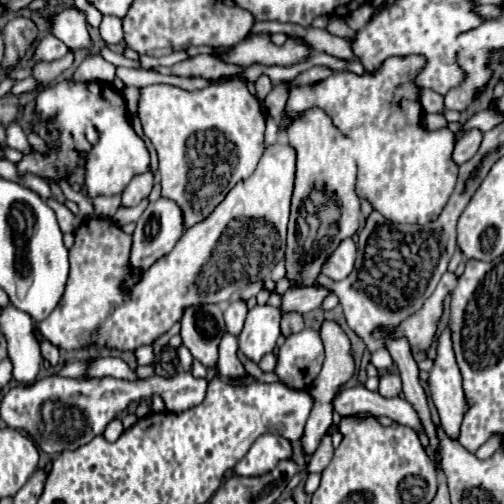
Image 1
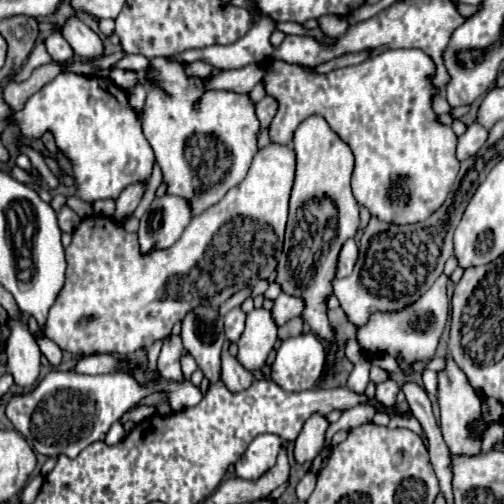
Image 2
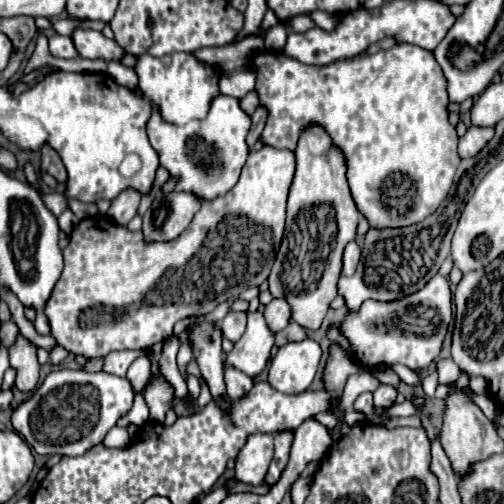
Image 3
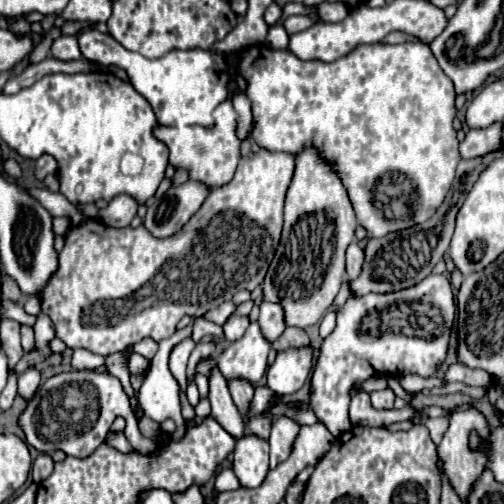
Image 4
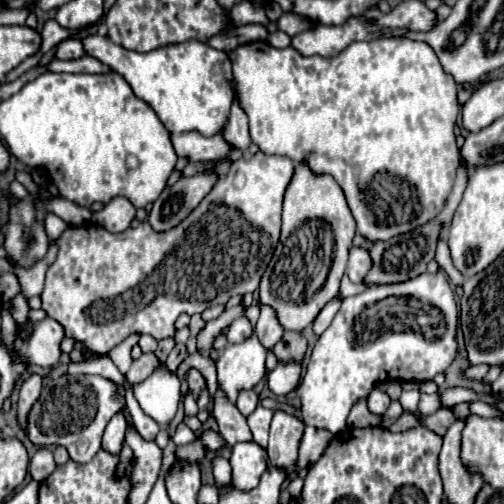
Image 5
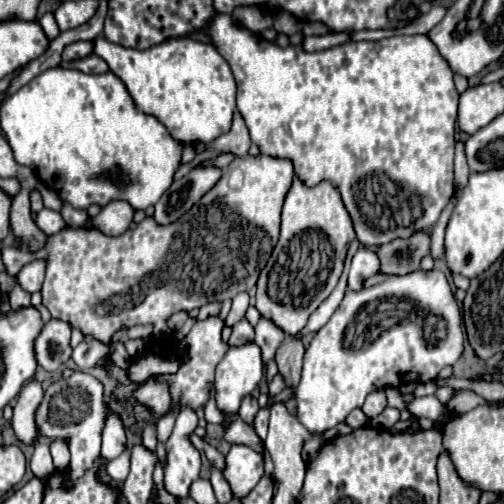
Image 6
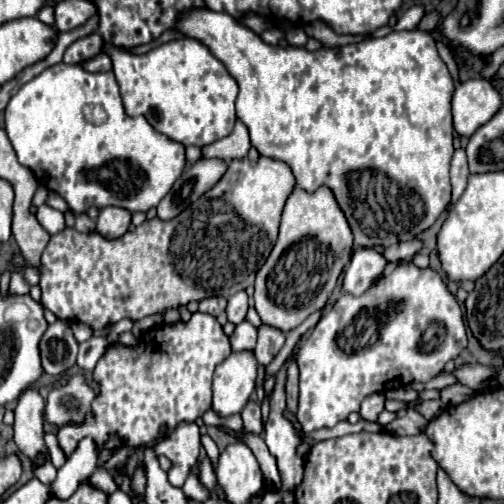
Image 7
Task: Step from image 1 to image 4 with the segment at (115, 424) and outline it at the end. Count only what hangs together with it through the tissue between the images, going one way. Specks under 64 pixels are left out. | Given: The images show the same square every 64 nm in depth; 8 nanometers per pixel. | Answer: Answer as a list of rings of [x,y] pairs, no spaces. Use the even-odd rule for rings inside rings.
[[[118,432],[118,434],[108,434],[106,444],[112,446],[112,448],[116,448],[116,450],[120,450],[120,452],[124,452],[124,454],[132,452],[132,446],[130,446],[130,442],[126,440],[126,436],[124,436],[122,432]]]

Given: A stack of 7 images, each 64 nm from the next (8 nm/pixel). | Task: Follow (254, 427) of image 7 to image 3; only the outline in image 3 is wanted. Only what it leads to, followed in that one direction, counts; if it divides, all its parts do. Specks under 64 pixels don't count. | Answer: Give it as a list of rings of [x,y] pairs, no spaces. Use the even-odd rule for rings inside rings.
[[[226,368],[224,370],[224,378],[226,378],[226,388],[228,388],[228,396],[238,402],[244,394],[248,394],[254,386],[254,380],[250,376],[244,376],[244,372],[236,370],[236,368]]]

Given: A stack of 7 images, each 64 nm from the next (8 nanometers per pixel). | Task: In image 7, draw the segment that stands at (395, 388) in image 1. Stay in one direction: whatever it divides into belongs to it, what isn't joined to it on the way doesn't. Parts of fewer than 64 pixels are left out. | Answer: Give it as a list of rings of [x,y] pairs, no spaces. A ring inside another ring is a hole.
[[[384,394],[368,396],[360,406],[360,418],[368,422],[376,422],[378,414],[384,410]]]

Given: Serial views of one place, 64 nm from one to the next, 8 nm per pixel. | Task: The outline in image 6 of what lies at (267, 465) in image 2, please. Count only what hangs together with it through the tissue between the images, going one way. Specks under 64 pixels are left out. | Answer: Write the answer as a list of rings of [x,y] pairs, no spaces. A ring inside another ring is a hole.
[[[232,444],[224,458],[222,476],[230,484],[232,496],[242,500],[264,476],[264,458],[244,444]]]

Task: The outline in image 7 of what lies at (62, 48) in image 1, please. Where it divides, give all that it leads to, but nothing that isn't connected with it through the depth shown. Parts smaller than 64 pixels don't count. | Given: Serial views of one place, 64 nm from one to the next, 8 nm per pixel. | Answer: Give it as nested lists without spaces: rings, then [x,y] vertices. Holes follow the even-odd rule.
[[[92,32],[88,36],[78,38],[72,42],[66,52],[64,52],[64,62],[66,64],[82,64],[94,56],[98,56],[104,50],[104,40],[98,32]]]

